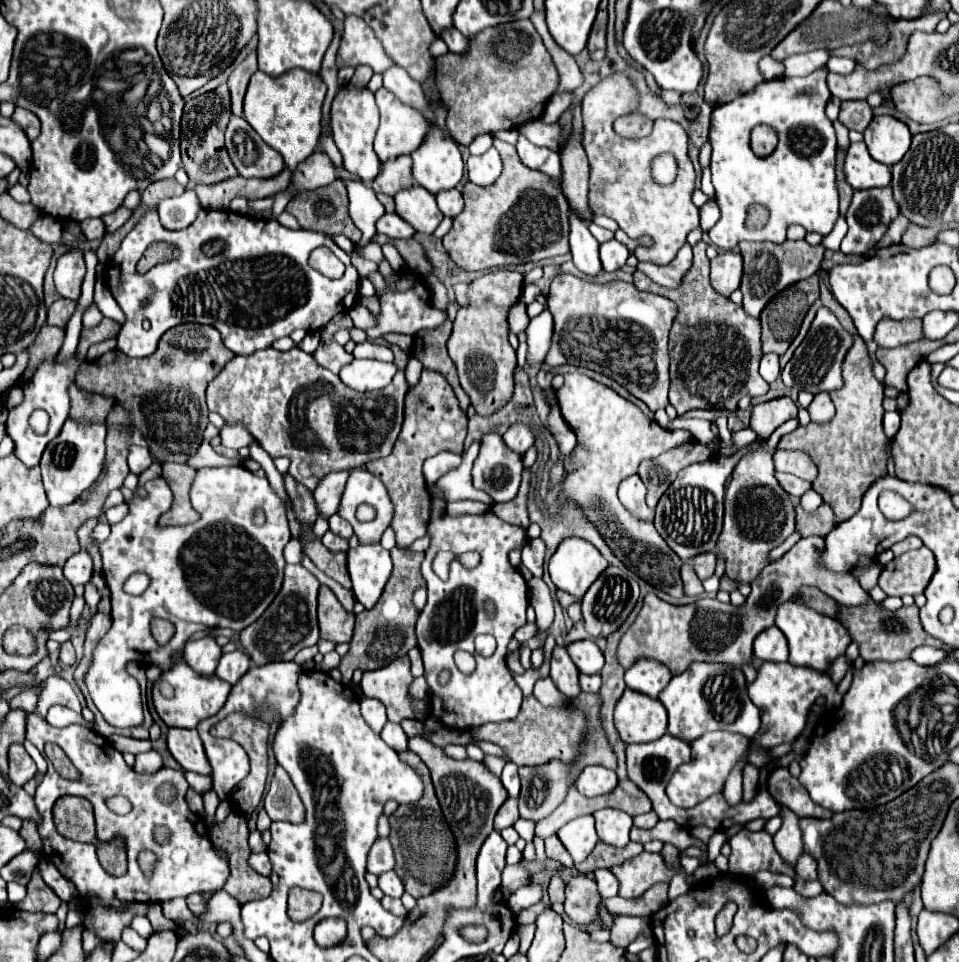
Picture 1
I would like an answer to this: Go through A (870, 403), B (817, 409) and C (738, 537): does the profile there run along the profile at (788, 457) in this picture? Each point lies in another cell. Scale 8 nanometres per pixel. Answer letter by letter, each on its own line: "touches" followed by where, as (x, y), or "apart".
A: touches (808, 455)
B: apart
C: touches (772, 461)

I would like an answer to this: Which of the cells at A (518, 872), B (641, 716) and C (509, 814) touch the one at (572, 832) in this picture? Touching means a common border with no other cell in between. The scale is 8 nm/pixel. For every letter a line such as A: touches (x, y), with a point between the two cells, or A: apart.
A: apart
B: apart
C: apart

